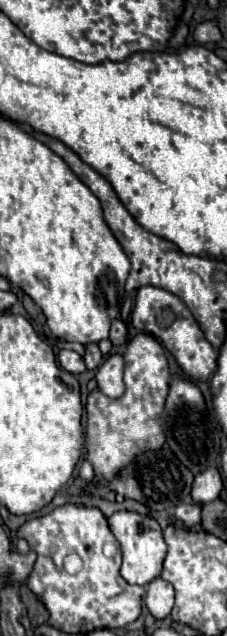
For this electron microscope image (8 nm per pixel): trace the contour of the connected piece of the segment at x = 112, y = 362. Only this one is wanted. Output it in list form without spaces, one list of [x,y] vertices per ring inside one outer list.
[[[112,355],[108,357],[96,371],[96,381],[98,387],[104,395],[118,399],[124,393],[124,381],[122,381],[122,371],[124,371],[124,361],[122,355]]]

